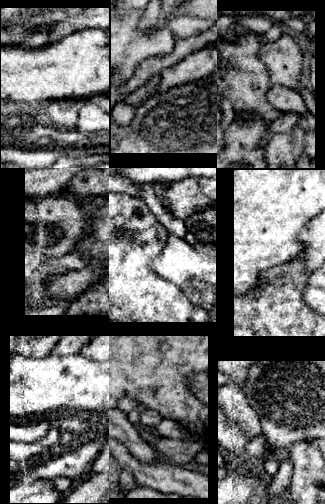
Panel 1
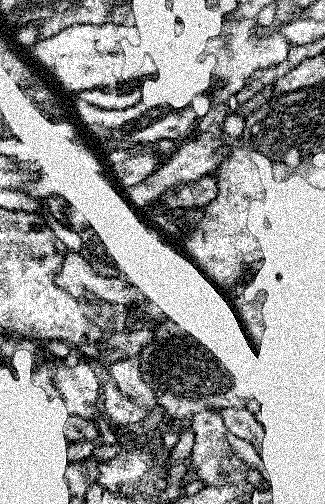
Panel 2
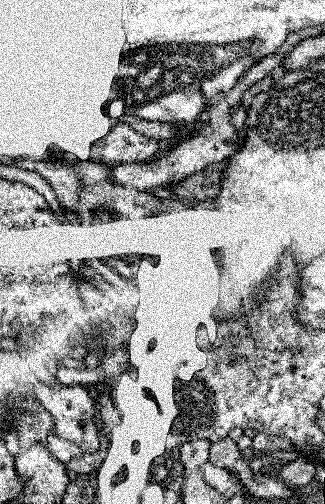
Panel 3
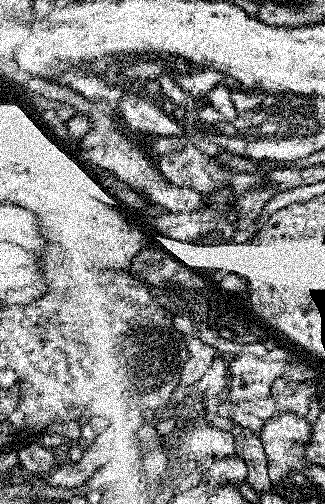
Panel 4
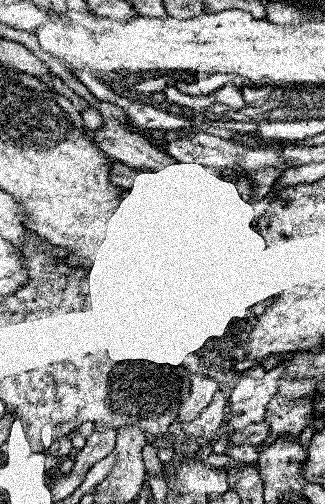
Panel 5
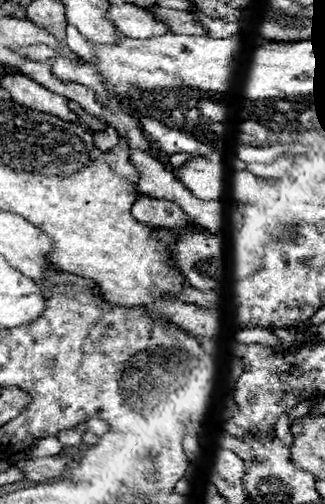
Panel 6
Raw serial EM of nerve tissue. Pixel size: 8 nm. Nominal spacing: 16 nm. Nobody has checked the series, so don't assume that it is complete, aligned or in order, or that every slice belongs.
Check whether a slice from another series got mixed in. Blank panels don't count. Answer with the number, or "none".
none

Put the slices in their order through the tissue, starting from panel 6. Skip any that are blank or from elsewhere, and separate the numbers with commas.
6, 1, 2, 5, 4, 3

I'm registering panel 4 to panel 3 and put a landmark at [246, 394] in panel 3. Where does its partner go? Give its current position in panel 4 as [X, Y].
[92, 374]

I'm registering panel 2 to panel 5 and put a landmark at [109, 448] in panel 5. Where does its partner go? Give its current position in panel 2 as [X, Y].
[231, 427]

